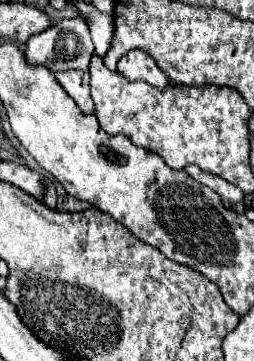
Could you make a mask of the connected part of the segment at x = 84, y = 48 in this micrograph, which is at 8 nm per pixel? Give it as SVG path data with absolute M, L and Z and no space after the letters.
M80 17L60 19L56 25L52 25L46 31L34 35L28 41L28 45L26 45L28 63L46 65L54 73L56 71L64 71L64 69L82 69L82 71L88 71L92 55L94 55L94 43L90 39L88 25Z

